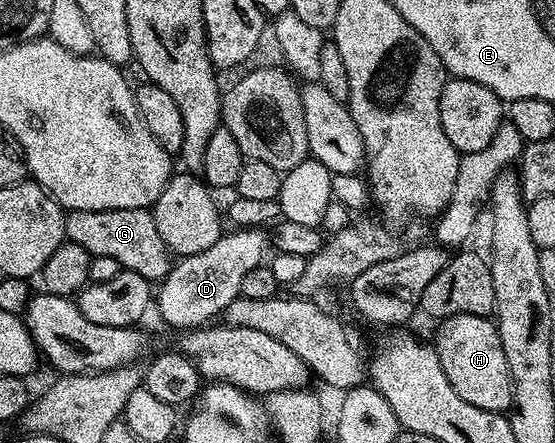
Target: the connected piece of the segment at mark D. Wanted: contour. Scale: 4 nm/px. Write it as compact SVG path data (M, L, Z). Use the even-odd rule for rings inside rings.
M233 228L222 233L211 248L203 252L184 255L180 260L174 261L170 265L168 274L160 279L158 288L155 290L155 310L161 313L161 318L169 326L174 326L174 331L195 330L198 326L208 326L214 321L216 316L224 315L225 310L231 304L231 300L241 297L243 279L247 277L247 272L251 268L262 265L266 261L267 253L265 249L270 249L271 242L266 231L261 228Z

